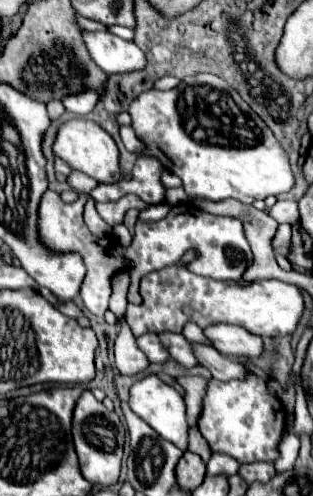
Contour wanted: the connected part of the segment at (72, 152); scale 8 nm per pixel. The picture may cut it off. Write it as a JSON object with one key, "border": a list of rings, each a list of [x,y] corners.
{"border":[[[73,119],[69,123],[63,123],[59,127],[57,139],[53,143],[53,151],[57,157],[67,161],[71,169],[77,169],[89,177],[93,177],[97,183],[117,183],[121,179],[127,179],[129,175],[123,173],[119,165],[119,149],[109,133],[105,133],[97,123],[87,119]]]}

